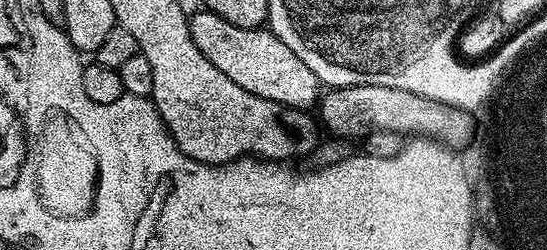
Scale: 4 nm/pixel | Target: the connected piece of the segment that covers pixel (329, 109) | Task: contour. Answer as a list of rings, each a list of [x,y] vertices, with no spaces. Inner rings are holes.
[[[379,85],[327,88],[316,106],[316,117],[327,134],[347,139],[361,139],[372,131],[396,131],[437,141],[447,147],[463,147],[471,144],[476,133],[475,118],[465,109],[421,97],[412,91]]]

